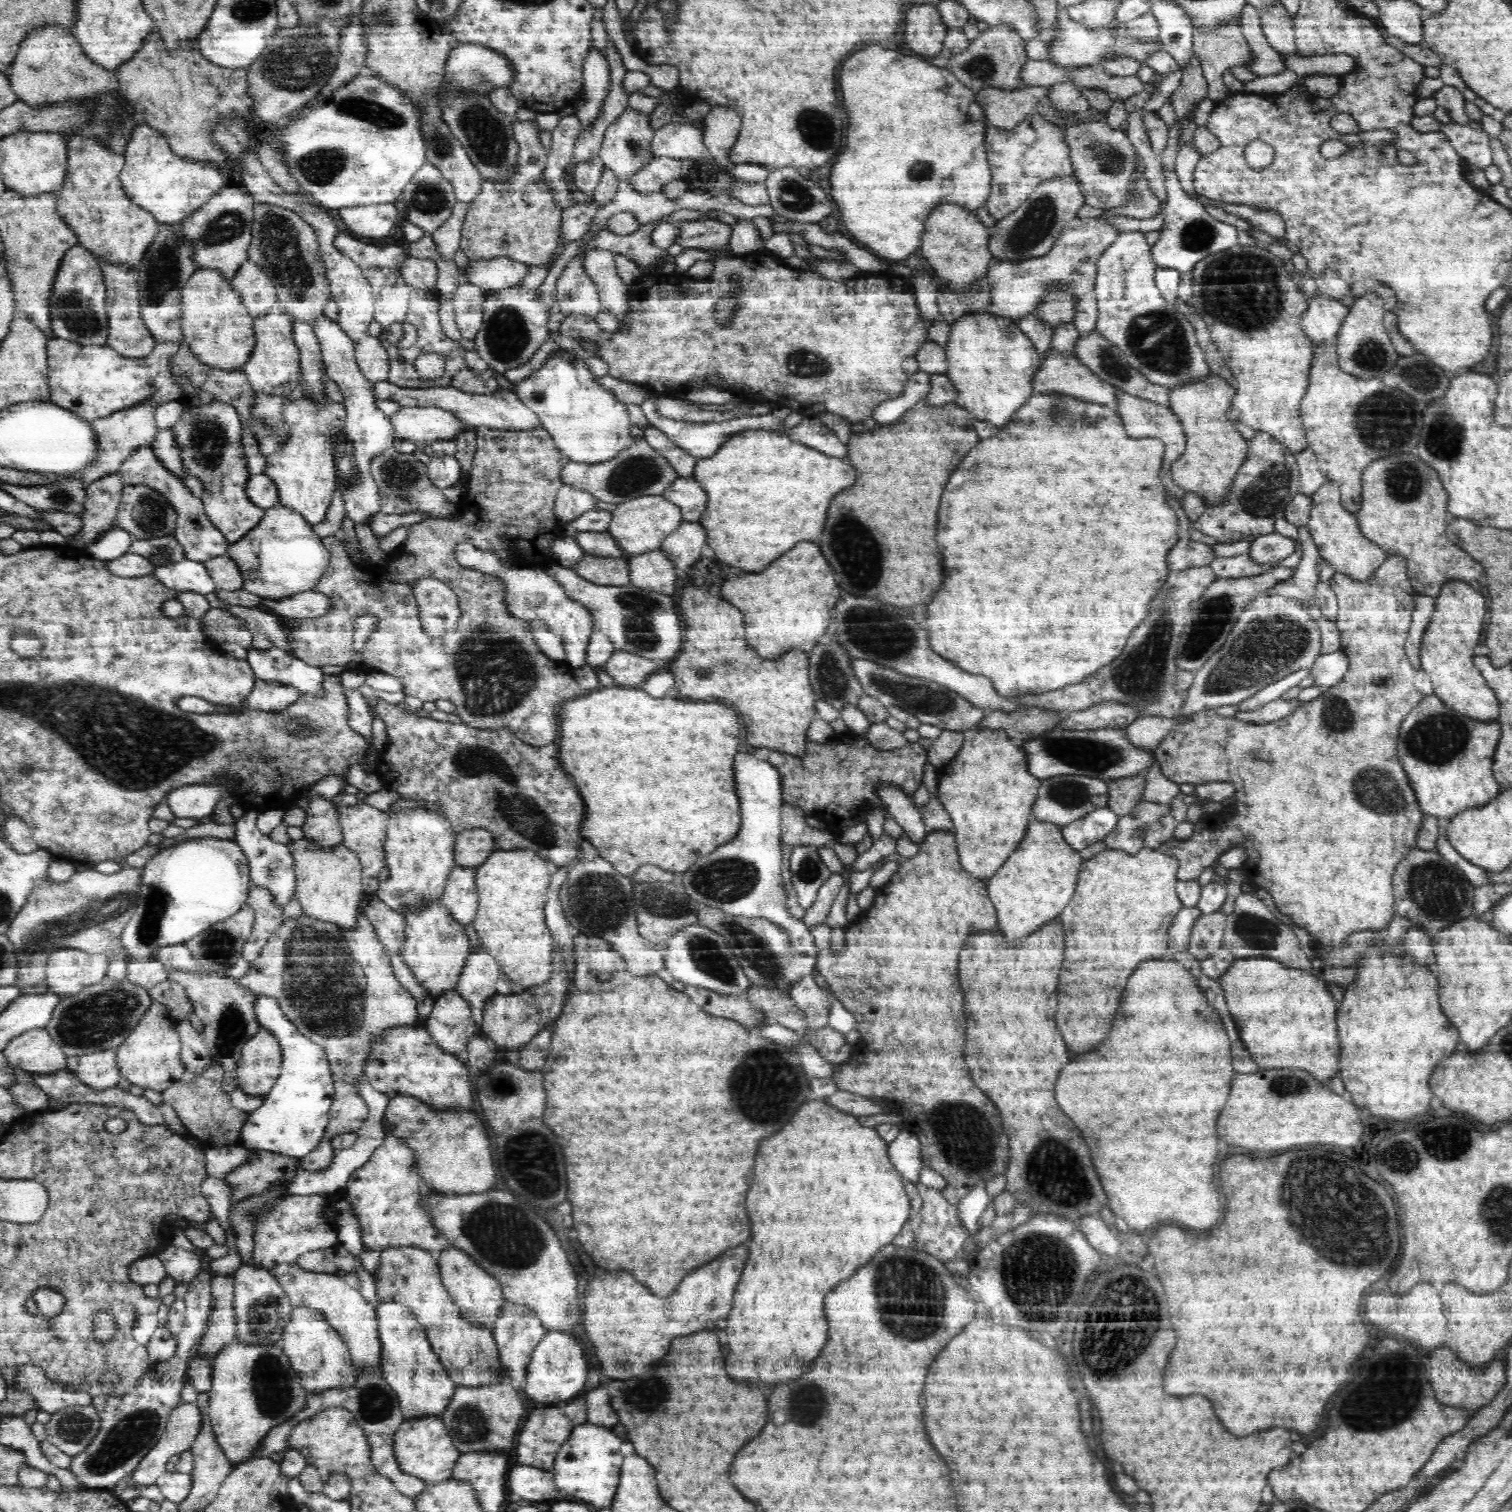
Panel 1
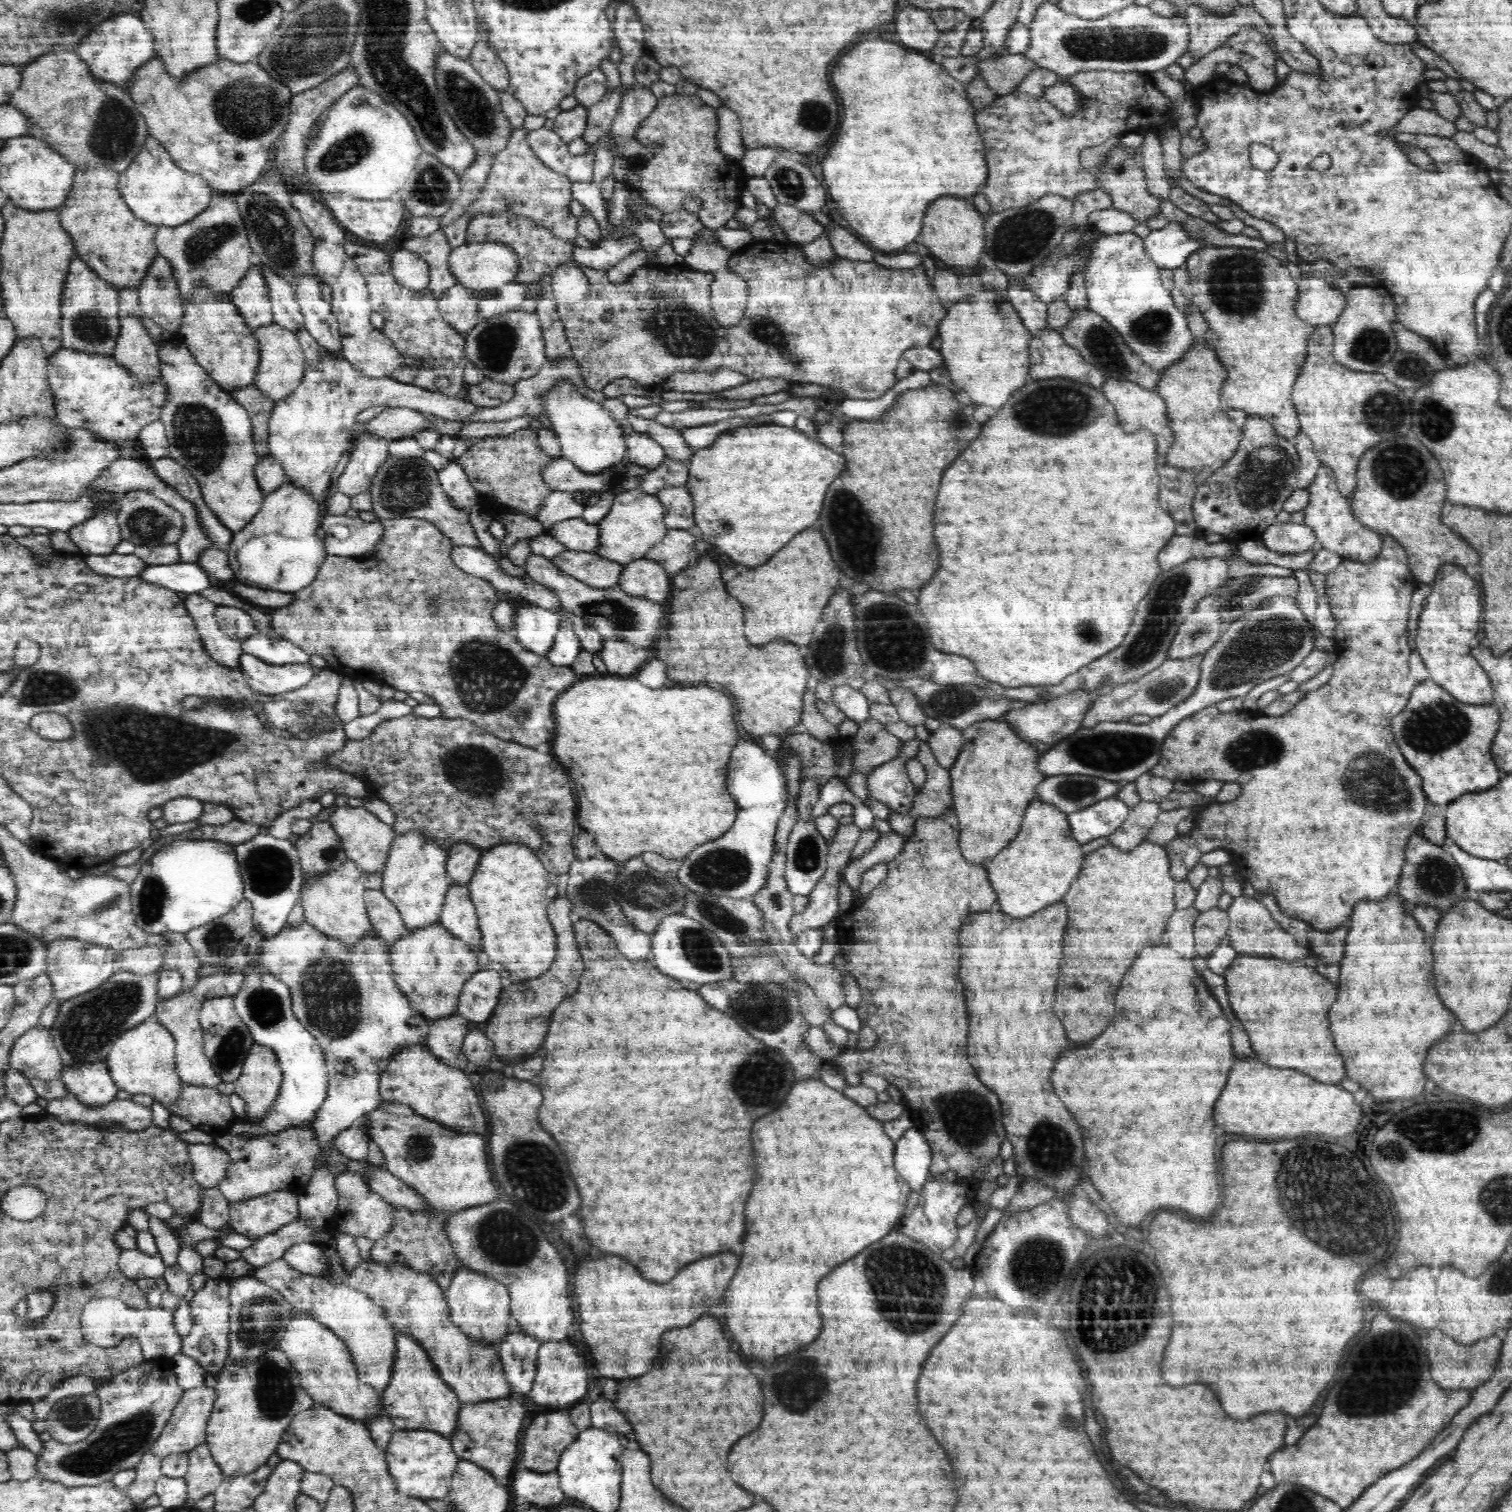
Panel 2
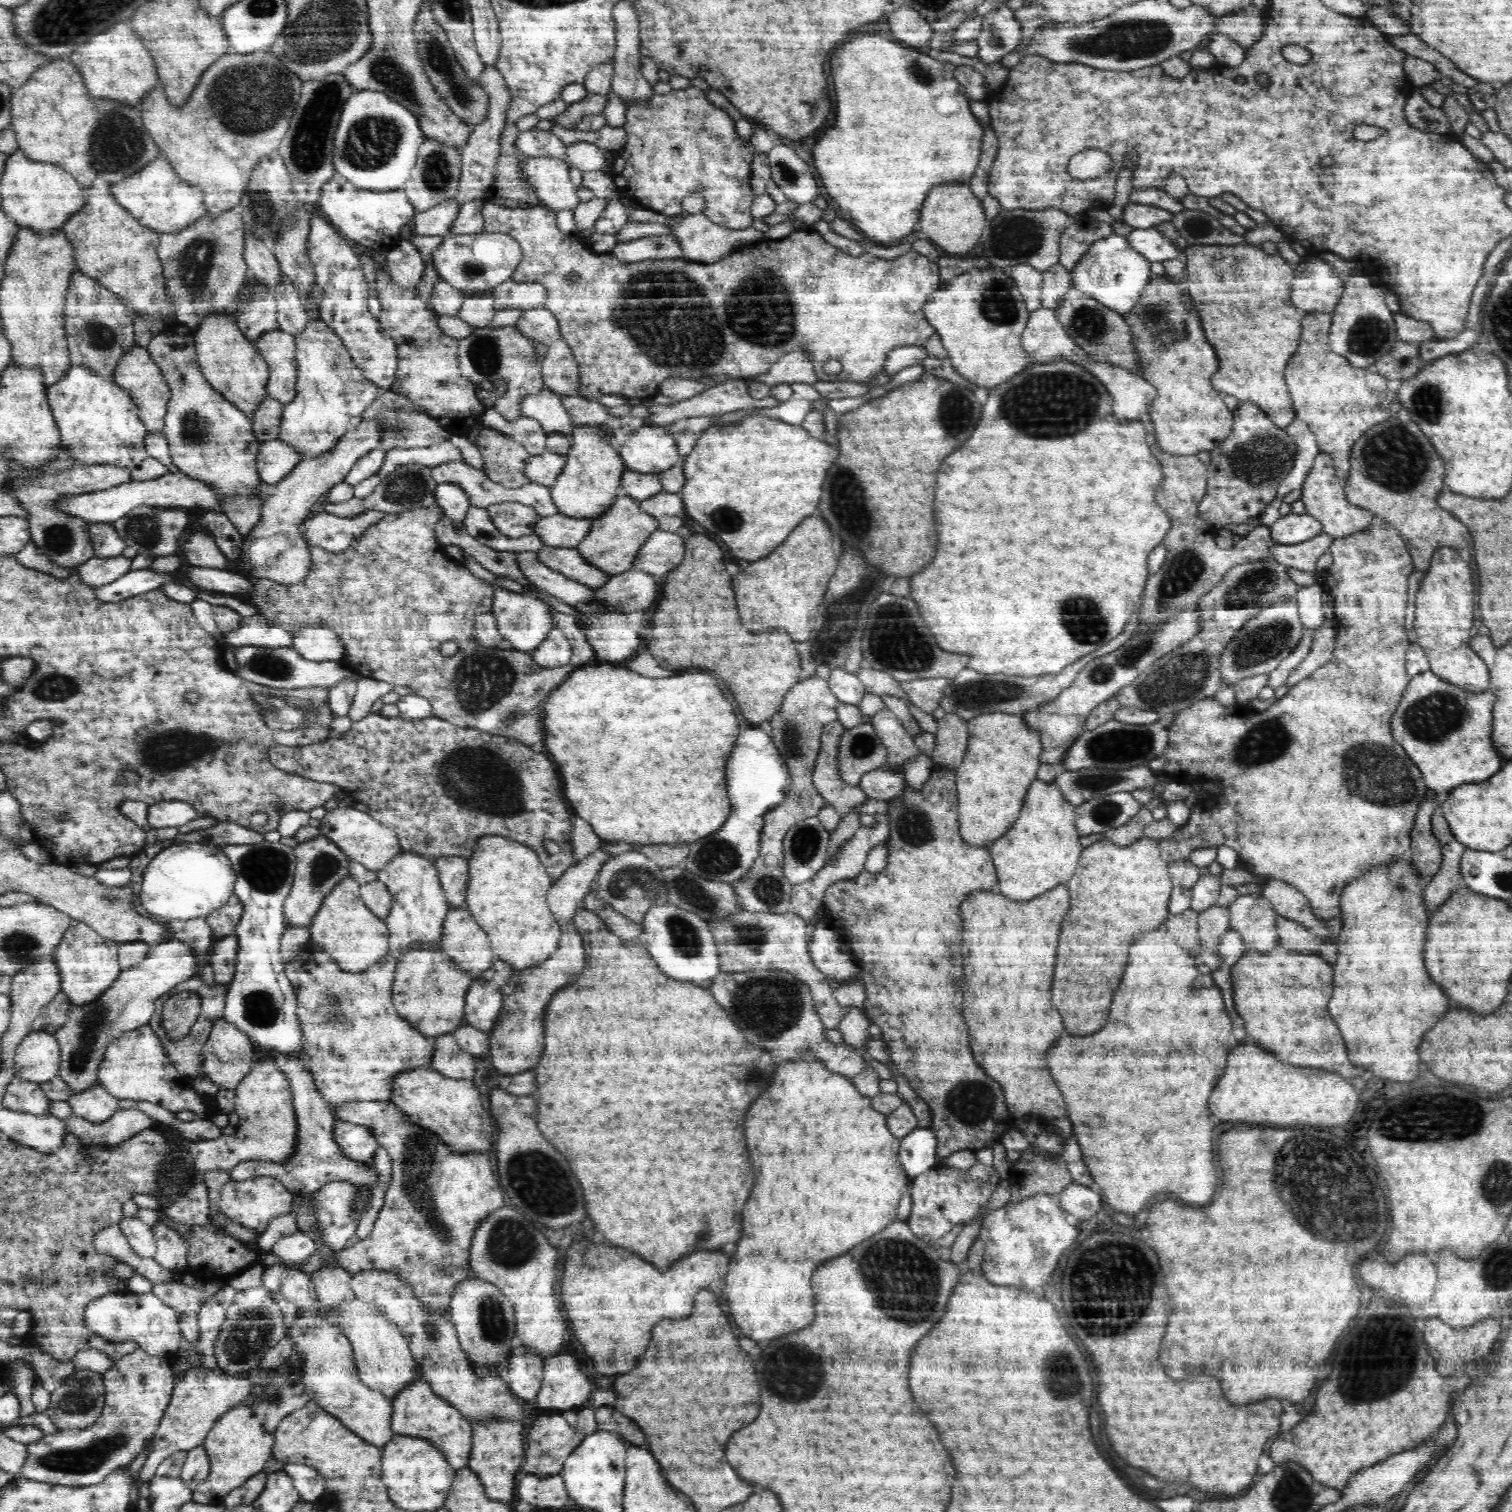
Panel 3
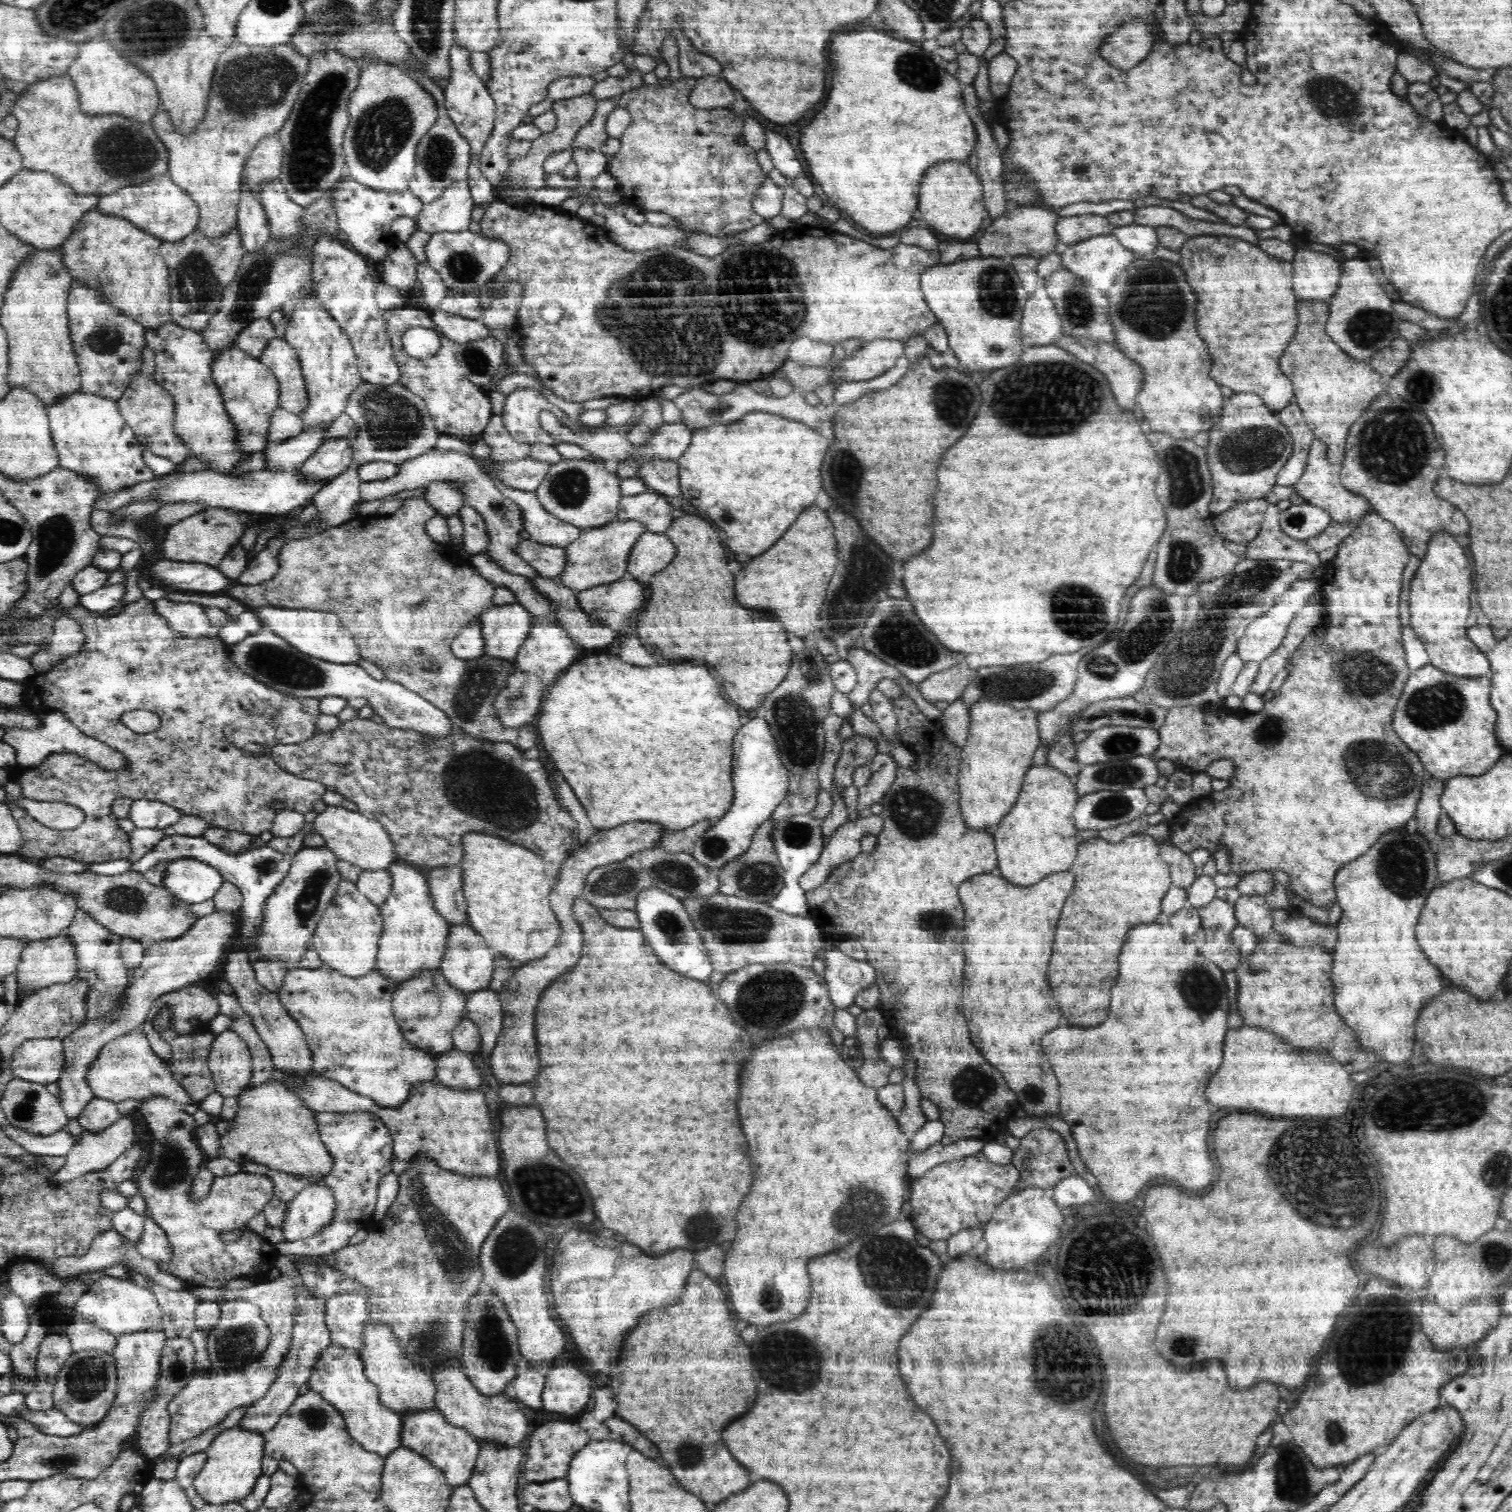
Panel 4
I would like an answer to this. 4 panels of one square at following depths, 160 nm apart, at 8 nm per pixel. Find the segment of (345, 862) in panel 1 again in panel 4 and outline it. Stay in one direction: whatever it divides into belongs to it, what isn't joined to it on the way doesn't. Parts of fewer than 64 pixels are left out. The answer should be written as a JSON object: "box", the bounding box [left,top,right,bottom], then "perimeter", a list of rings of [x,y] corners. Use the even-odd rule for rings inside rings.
{"box":[312,880,383,976],"perimeter":[[[341,880],[336,894],[333,896],[329,907],[324,911],[322,918],[318,921],[314,936],[312,938],[313,948],[318,953],[322,962],[332,967],[344,976],[364,976],[375,969],[378,942],[383,930],[383,918],[381,907],[368,900],[357,887],[357,883]]]}

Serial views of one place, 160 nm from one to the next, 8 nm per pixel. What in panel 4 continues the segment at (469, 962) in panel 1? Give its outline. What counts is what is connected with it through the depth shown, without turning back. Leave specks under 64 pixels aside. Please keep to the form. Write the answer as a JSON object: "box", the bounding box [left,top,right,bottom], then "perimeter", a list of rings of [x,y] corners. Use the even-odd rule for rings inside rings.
{"box":[465,988,505,1058],"perimeter":[[[488,988],[467,995],[465,1010],[466,1018],[478,1027],[480,1046],[484,1058],[488,1058],[501,1035],[505,1019],[498,993]]]}

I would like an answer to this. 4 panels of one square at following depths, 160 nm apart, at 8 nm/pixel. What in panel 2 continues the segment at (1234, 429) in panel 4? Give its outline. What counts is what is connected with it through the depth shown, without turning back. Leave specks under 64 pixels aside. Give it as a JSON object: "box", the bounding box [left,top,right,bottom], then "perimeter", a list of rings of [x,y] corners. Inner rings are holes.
{"box":[1194,415,1299,545],"perimeter":[[[1248,415],[1234,456],[1197,488],[1194,522],[1206,533],[1221,534],[1227,543],[1239,545],[1244,541],[1261,540],[1264,531],[1276,522],[1286,499],[1298,489],[1298,468],[1299,454],[1294,442],[1280,436],[1261,416]]]}

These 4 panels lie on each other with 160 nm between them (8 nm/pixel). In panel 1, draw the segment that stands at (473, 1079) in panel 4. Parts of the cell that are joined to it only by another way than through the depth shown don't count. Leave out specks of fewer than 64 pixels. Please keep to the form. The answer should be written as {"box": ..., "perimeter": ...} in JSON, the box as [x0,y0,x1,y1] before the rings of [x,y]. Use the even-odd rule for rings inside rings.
{"box":[423,988,481,1056],"perimeter":[[[456,988],[446,991],[434,1001],[432,1012],[423,1025],[439,1048],[457,1056],[467,1050],[468,1042],[480,1034],[481,1028],[472,1019],[472,1007]]]}

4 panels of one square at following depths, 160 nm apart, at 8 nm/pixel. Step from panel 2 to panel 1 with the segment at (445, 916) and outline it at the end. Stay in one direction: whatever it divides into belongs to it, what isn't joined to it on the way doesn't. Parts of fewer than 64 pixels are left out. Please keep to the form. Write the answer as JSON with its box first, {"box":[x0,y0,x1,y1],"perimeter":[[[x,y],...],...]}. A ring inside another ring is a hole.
{"box":[441,864,479,926],"perimeter":[[[455,864],[441,896],[442,906],[462,926],[472,923],[478,912],[479,896],[474,879],[476,870],[476,867]]]}

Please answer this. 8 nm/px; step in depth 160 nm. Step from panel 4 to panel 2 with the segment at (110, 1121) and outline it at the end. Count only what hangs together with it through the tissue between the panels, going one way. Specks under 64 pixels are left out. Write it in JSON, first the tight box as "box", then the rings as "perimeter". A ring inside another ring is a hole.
{"box":[60,1060,119,1108],"perimeter":[[[106,1060],[80,1068],[64,1067],[60,1080],[66,1090],[87,1108],[105,1107],[119,1091],[111,1079]]]}

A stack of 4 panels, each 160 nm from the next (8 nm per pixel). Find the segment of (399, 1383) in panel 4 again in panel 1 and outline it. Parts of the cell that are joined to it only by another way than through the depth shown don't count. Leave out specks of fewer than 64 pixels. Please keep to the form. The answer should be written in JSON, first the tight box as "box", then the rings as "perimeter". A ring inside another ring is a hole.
{"box":[268,1263,382,1366],"perimeter":[[[296,1263],[277,1264],[268,1271],[278,1279],[294,1307],[314,1309],[324,1315],[330,1327],[348,1345],[354,1366],[380,1366],[382,1345],[377,1309],[362,1297],[358,1288],[348,1285],[343,1276],[307,1271]]]}

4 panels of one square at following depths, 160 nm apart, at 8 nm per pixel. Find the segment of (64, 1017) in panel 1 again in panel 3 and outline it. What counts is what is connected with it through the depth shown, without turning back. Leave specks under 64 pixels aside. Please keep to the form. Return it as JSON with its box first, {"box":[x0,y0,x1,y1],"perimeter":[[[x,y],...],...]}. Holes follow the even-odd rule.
{"box":[54,938,198,1095],"perimeter":[[[172,938],[152,945],[144,960],[123,970],[97,999],[71,1006],[69,1019],[54,1035],[61,1049],[59,1076],[70,1087],[72,1095],[98,1084],[100,1063],[104,1061],[108,1045],[125,1032],[148,1025],[150,1015],[155,1012],[155,1001],[188,977],[194,977],[198,967],[189,946]]]}

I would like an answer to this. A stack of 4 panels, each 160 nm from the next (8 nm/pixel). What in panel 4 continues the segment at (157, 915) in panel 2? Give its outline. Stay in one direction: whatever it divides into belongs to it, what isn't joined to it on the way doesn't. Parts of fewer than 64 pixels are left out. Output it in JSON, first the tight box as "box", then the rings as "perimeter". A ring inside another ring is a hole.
{"box":[161,859,224,904],"perimeter":[[[198,859],[169,860],[161,886],[168,888],[185,904],[212,900],[222,886],[224,877],[209,864]]]}

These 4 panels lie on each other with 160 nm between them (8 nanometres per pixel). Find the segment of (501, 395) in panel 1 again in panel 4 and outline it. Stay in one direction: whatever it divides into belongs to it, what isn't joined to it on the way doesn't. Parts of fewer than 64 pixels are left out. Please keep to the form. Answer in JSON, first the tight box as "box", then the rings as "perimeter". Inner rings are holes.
{"box":[284,289,364,439],"perimeter":[[[316,289],[313,297],[298,304],[287,320],[284,338],[297,352],[302,364],[301,373],[308,389],[309,404],[304,414],[299,416],[302,419],[301,430],[306,432],[306,428],[310,426],[323,426],[324,438],[330,439],[328,428],[338,420],[340,414],[346,413],[346,402],[350,394],[364,381],[360,375],[353,344],[338,321],[322,308]]]}

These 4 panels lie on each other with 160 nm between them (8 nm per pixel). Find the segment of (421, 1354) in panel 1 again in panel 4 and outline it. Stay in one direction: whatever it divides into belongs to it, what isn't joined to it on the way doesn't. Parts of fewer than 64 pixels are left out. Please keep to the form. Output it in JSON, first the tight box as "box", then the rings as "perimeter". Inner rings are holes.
{"box":[401,1408,480,1488],"perimeter":[[[434,1408],[433,1410],[410,1411],[408,1415],[401,1415],[401,1446],[410,1448],[423,1458],[428,1459],[438,1467],[446,1477],[450,1488],[465,1486],[474,1472],[477,1456],[480,1452],[478,1439],[470,1435],[462,1427],[446,1422],[446,1417]]]}

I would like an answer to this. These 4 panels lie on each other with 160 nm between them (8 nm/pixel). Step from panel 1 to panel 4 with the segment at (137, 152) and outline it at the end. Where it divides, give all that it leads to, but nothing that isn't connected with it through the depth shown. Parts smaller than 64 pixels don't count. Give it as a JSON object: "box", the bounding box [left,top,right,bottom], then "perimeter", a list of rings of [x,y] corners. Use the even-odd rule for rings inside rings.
{"box":[98,173,199,243],"perimeter":[[[169,173],[153,176],[134,186],[118,189],[109,195],[100,195],[98,211],[104,216],[118,216],[130,220],[143,232],[168,243],[176,243],[197,231],[199,224],[198,205],[190,198],[186,189],[180,188]]]}

